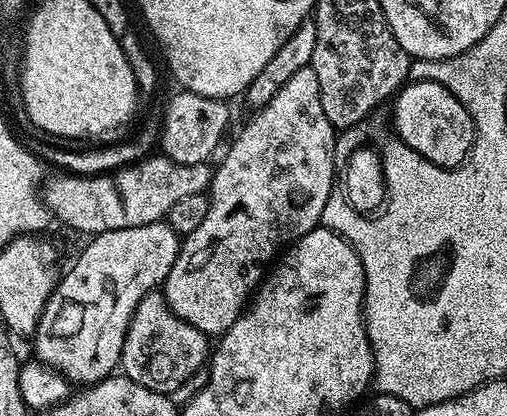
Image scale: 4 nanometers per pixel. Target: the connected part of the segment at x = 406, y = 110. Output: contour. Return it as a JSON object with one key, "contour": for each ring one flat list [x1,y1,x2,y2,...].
{"contour":[[431,80,409,81,395,95,392,105,395,135,422,157,442,168,456,168,468,157,475,140,472,116,451,91]]}

